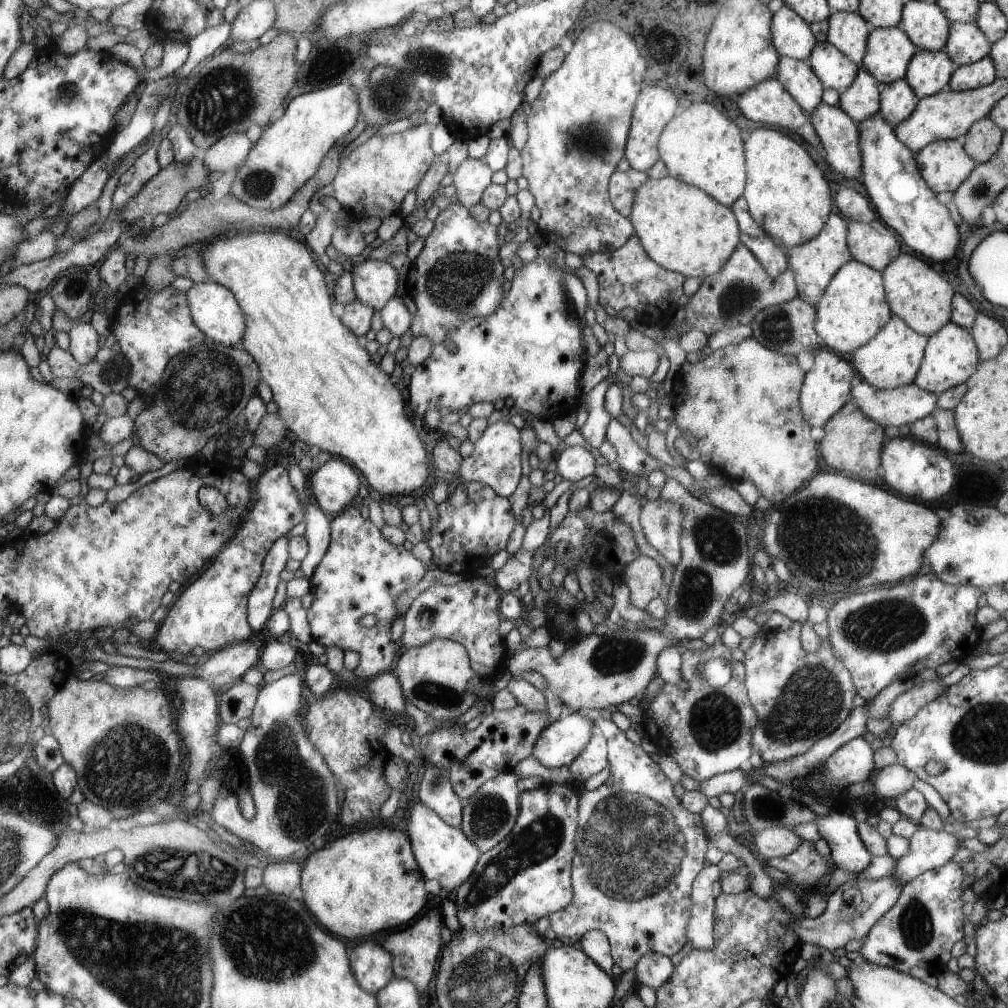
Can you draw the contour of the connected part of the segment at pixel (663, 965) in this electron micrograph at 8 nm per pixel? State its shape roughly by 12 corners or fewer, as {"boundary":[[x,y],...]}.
{"boundary":[[647,953],[633,970],[637,986],[662,987],[674,973],[670,957]]}

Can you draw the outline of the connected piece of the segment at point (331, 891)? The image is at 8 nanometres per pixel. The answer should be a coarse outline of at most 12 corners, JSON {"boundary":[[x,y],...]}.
{"boundary":[[406,833],[346,834],[302,864],[300,898],[351,944],[428,902]]}

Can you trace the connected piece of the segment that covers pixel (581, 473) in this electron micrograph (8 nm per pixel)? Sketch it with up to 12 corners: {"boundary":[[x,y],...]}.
{"boundary":[[561,447],[555,454],[563,479],[576,483],[595,475],[596,452]]}

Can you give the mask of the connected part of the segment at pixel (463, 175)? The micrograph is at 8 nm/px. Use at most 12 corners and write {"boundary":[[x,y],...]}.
{"boundary":[[481,159],[458,166],[452,186],[464,207],[481,203],[493,173]]}

